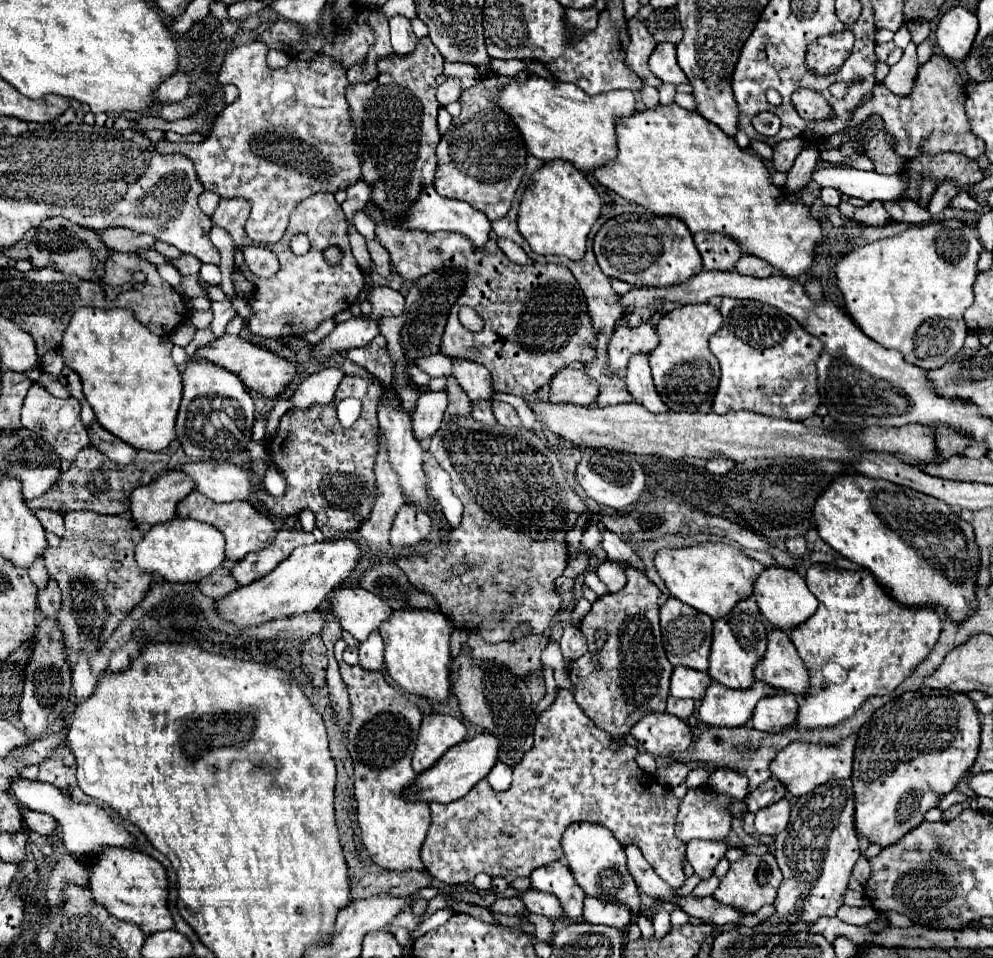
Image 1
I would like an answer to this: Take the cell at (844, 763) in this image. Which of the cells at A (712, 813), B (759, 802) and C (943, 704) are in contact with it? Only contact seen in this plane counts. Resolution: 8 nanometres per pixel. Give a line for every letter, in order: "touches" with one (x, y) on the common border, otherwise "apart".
A: apart
B: touches (778, 781)
C: touches (853, 756)

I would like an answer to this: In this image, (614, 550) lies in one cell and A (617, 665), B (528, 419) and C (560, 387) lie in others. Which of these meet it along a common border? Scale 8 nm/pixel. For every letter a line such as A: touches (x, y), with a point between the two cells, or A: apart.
A: touches (634, 567)
B: apart
C: apart

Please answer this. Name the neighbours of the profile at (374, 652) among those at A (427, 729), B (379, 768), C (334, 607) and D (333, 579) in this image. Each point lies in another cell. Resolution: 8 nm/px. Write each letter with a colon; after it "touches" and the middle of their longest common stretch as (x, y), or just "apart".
A: apart
B: touches (368, 669)
C: touches (368, 634)
D: apart

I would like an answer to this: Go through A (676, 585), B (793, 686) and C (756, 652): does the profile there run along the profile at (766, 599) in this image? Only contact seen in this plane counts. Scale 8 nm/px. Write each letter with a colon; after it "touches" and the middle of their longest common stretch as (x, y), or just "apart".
A: touches (754, 581)
B: touches (778, 629)
C: touches (760, 612)

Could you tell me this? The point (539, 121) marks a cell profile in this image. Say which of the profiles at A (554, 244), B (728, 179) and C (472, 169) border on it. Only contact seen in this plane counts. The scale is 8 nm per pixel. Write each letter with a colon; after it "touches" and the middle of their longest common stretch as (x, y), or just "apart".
A: touches (570, 163)
B: touches (615, 141)
C: touches (509, 115)

